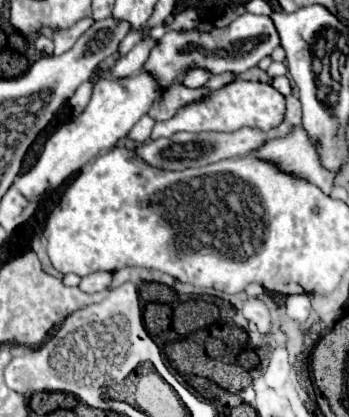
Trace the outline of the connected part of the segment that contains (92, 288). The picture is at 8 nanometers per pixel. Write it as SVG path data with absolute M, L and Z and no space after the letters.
M98 271L98 273L92 273L92 275L82 277L82 281L80 281L78 287L84 289L84 293L98 293L98 291L104 291L104 289L110 287L112 277L114 277L114 273Z

